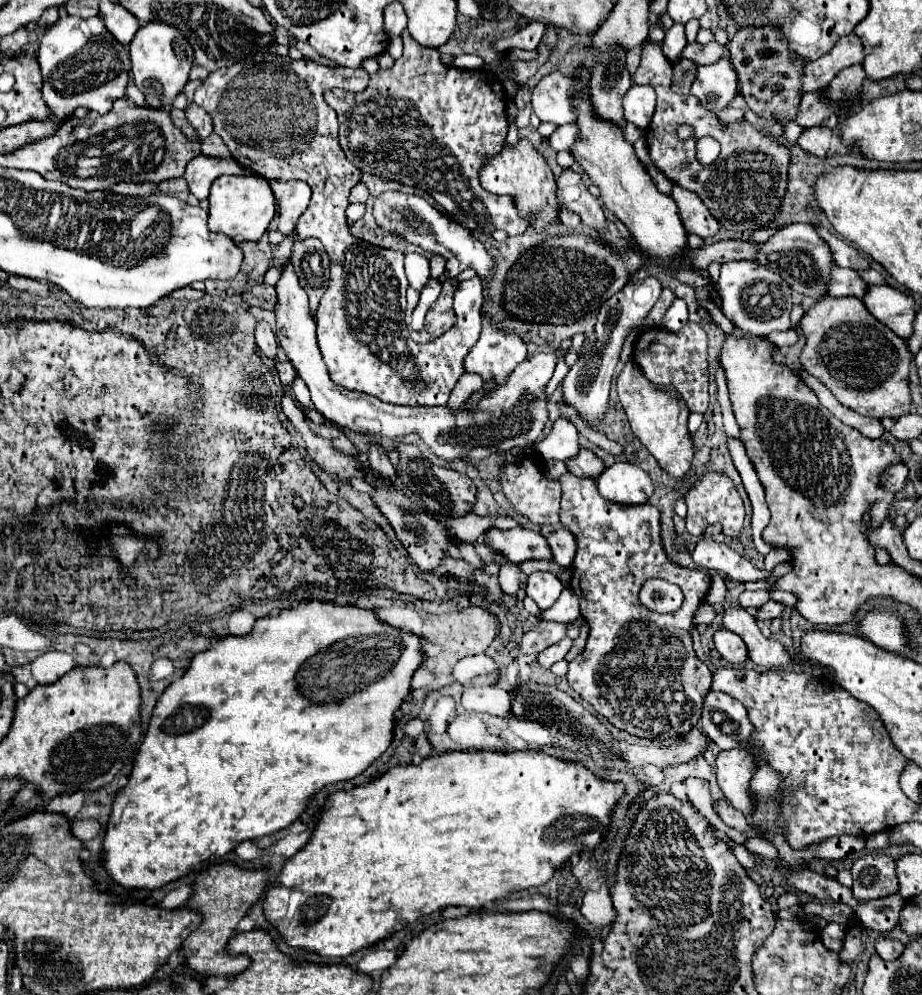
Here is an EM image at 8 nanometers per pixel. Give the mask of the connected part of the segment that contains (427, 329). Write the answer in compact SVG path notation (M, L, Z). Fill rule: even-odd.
M446 278L442 282L442 292L438 296L438 300L430 306L428 314L426 314L426 322L422 330L414 330L410 336L414 342L426 344L432 342L436 338L440 338L444 332L448 332L454 322L456 322L456 314L452 308L452 298L454 298L454 290L458 288L458 280L456 278Z

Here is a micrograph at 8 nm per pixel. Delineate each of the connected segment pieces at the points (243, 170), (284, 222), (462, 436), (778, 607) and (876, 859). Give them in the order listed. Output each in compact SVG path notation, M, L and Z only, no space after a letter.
M196 156L188 162L186 166L186 182L190 192L198 198L204 200L208 198L210 186L216 178L224 174L242 174L242 176L254 176L254 172L246 166L238 166L232 158L208 158L208 156Z
M274 180L270 182L272 192L280 204L280 218L278 218L278 230L282 234L294 234L296 222L302 216L302 212L310 204L310 186L302 180Z
M286 264L282 268L280 280L276 284L276 296L278 302L274 306L274 314L276 314L276 338L280 340L280 346L284 348L288 360L292 362L292 366L296 368L298 376L306 382L310 394L312 394L312 404L316 406L316 410L320 410L328 420L340 424L342 428L354 430L354 432L362 432L362 434L372 434L372 436L384 436L384 438L392 438L392 440L402 440L408 434L418 434L428 448L442 460L482 460L488 458L492 454L500 454L504 456L508 450L520 446L520 448L532 448L536 444L536 440L540 438L546 422L548 422L548 396L546 396L546 384L550 382L552 374L554 374L554 366L556 366L556 356L554 354L534 354L528 356L522 364L516 366L514 374L510 374L510 378L502 384L496 386L492 390L486 390L482 394L482 398L478 400L478 406L468 410L468 408L460 408L460 410L452 410L448 406L434 406L434 408L412 408L412 406L396 406L396 404L388 404L382 402L370 394L362 394L362 392L354 392L354 390L346 390L338 384L334 384L328 376L326 364L322 360L322 354L318 350L316 344L316 322L308 312L308 298L306 292L302 290L298 276L294 274L294 266Z
M770 600L770 602L766 602L766 604L758 610L756 620L772 620L772 618L778 618L778 616L784 612L784 608L786 608L784 604Z
M866 852L852 864L852 894L860 904L898 892L896 860L884 852Z

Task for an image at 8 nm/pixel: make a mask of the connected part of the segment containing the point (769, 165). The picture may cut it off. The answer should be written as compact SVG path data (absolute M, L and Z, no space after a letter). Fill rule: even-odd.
M646 38L642 44L642 60L634 74L636 84L648 84L656 90L658 104L650 126L646 128L646 144L650 158L656 168L674 184L692 190L700 196L712 216L722 224L722 228L732 232L768 228L782 208L782 200L788 188L788 166L790 148L778 144L770 134L754 128L746 118L738 122L722 122L716 114L700 106L698 98L692 94L684 96L670 88L672 62L662 54L662 44ZM680 124L690 124L694 128L694 138L680 142L676 128ZM710 134L722 146L718 160L704 166L696 158L696 140Z

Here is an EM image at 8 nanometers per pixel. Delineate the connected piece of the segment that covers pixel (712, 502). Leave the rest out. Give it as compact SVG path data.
M706 474L696 486L692 486L692 490L686 496L686 504L688 504L686 528L692 536L700 536L706 530L706 526L710 526L710 524L722 524L724 534L732 536L732 538L742 530L744 504L742 504L740 494L736 492L732 480L724 474Z

